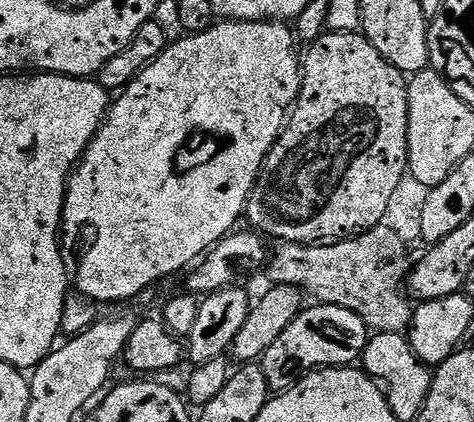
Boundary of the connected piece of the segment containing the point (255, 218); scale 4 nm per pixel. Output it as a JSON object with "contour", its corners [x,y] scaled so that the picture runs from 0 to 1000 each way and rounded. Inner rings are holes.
{"contour":[[[686,73],[658,104],[648,107],[637,133],[637,178],[633,182],[633,220],[601,291],[597,313],[557,377],[557,398],[540,427],[536,450],[523,472],[519,531],[559,564],[591,569],[599,578],[681,578],[713,569],[738,569],[762,559],[783,540],[800,540],[810,531],[814,488],[823,488],[823,469],[831,450],[840,450],[840,431],[848,431],[861,403],[861,190],[854,173],[842,171],[759,76]]]}

